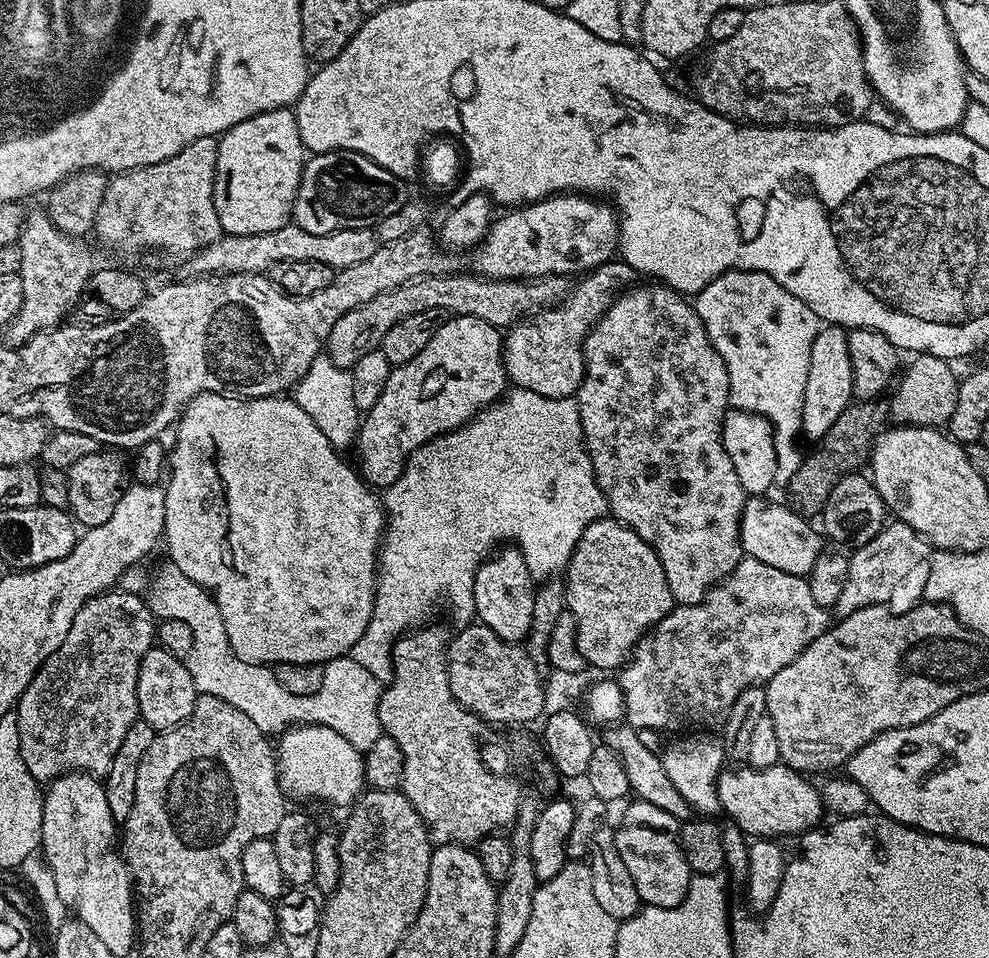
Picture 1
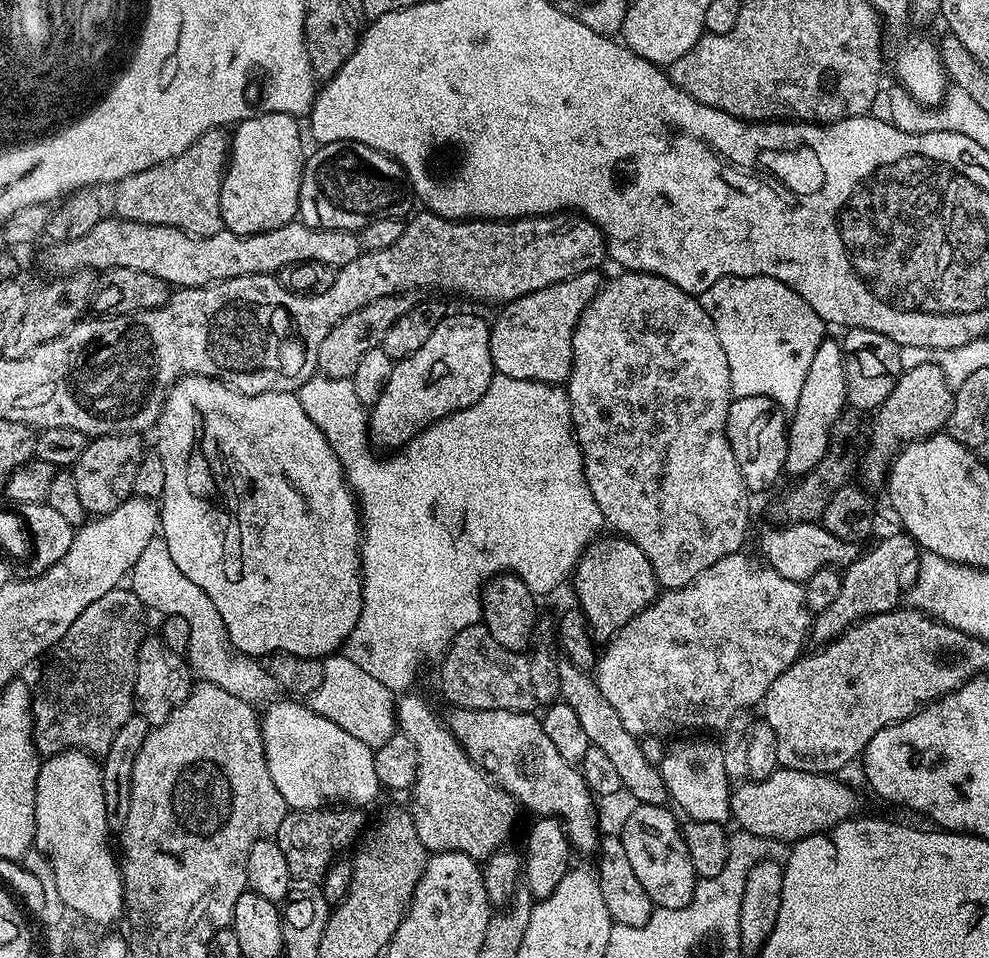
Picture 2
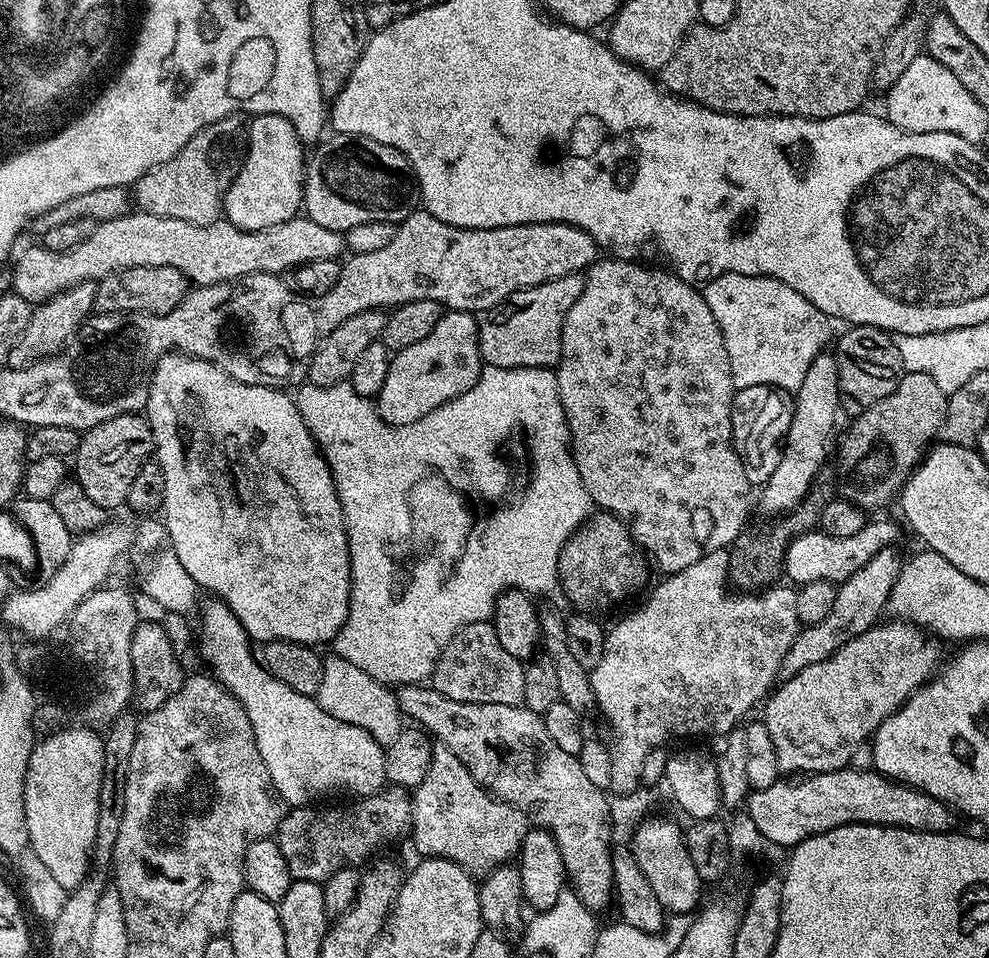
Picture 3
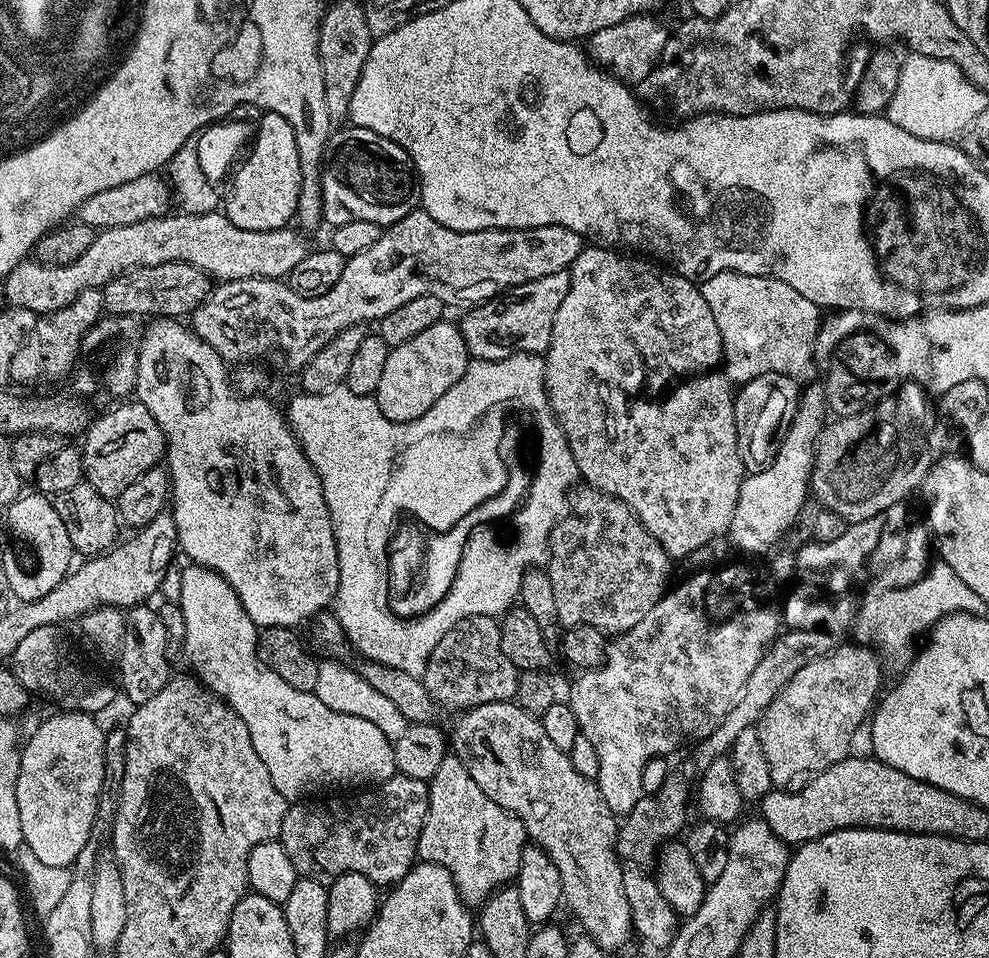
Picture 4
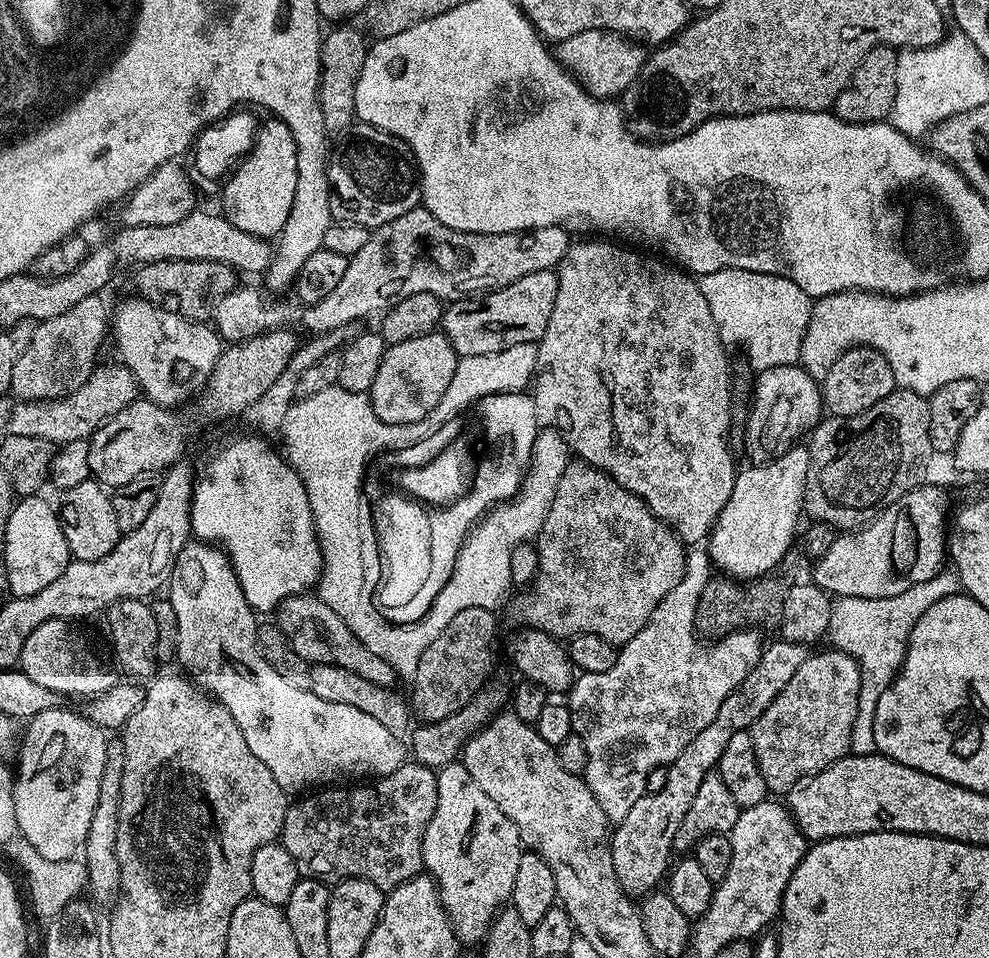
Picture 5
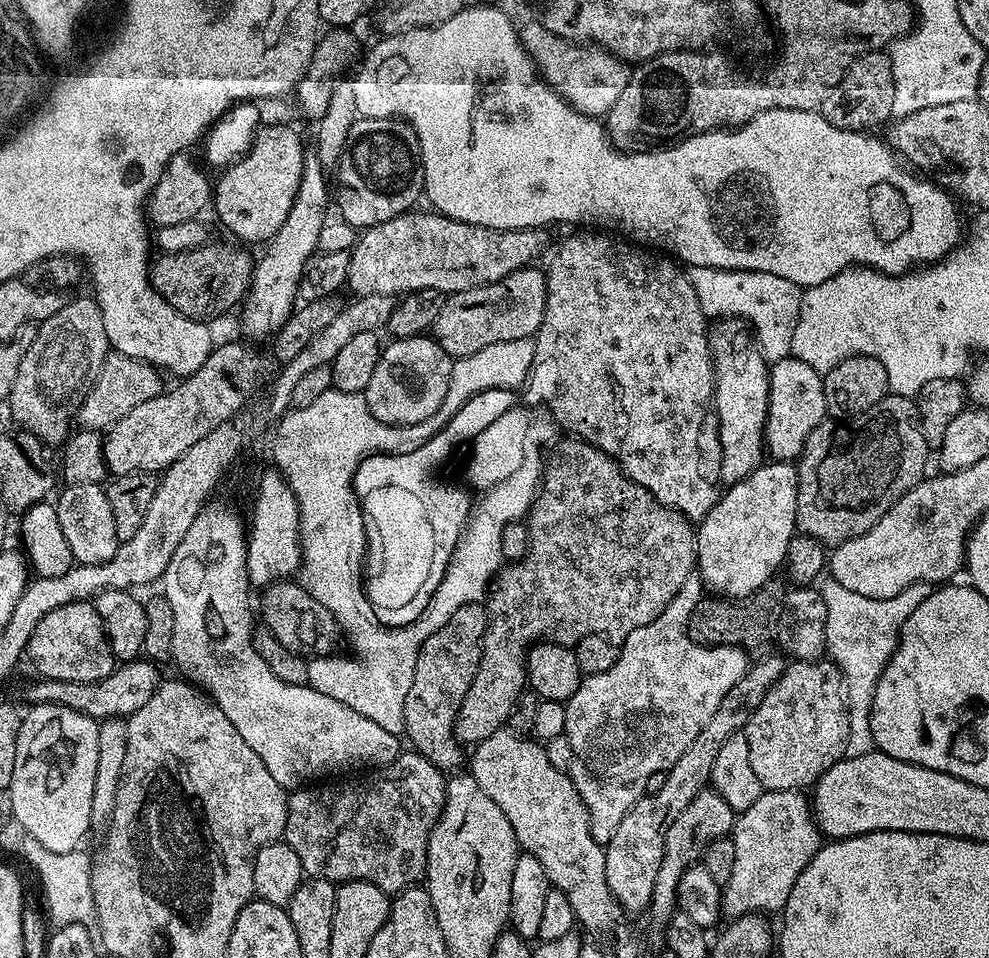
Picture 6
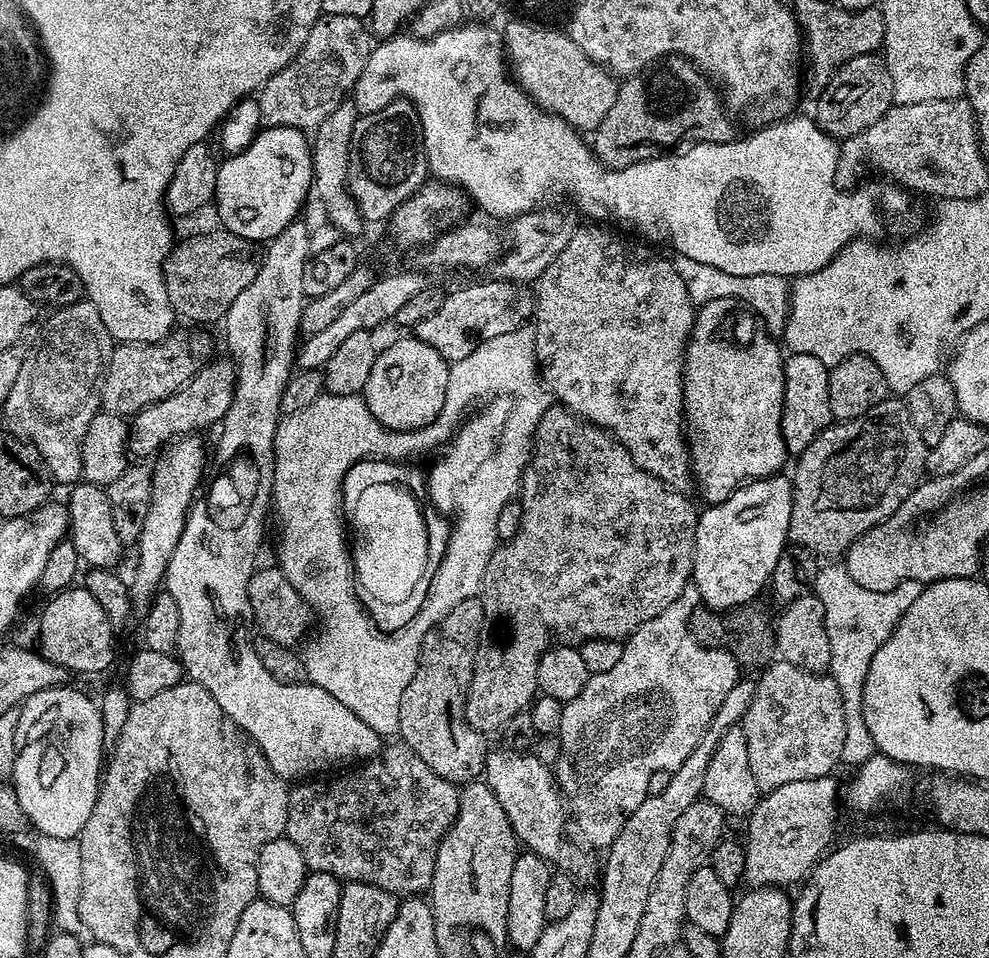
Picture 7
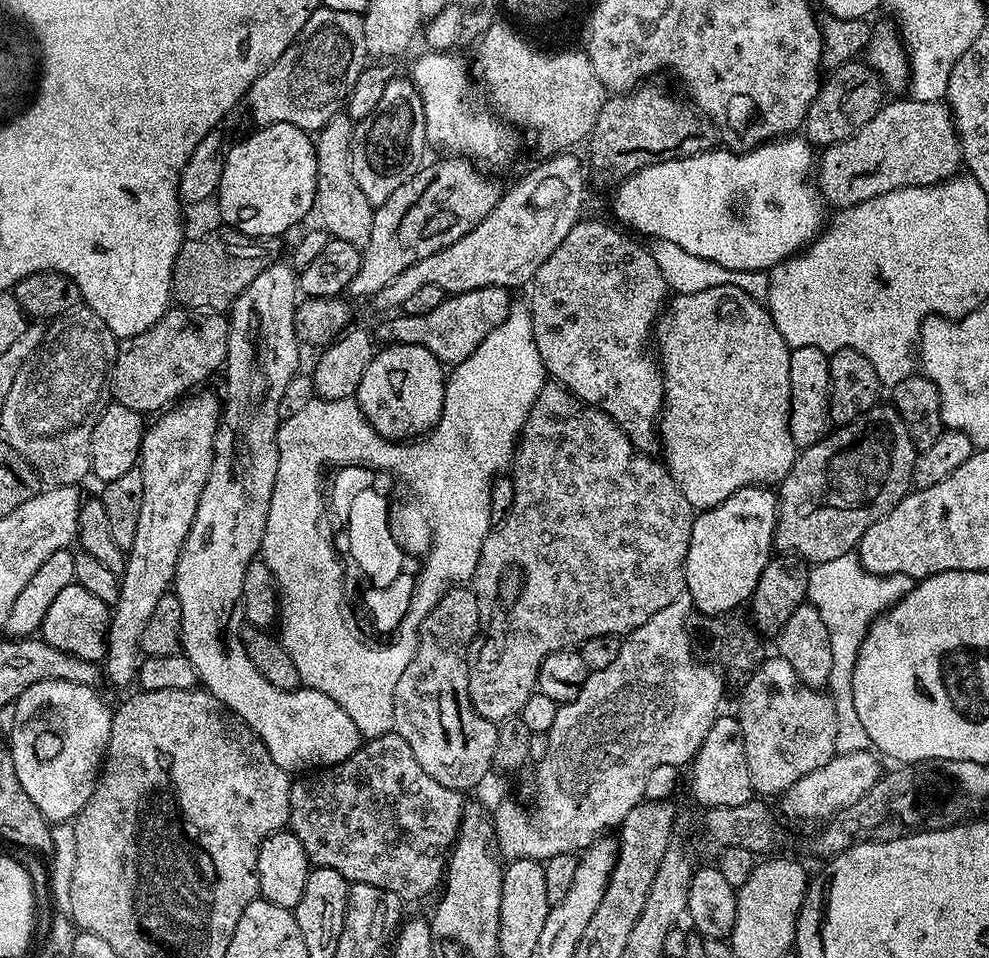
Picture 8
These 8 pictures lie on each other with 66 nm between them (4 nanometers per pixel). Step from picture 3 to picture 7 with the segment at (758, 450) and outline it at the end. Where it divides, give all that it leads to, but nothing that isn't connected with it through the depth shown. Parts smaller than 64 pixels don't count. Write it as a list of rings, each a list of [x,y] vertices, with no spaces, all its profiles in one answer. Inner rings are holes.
[[[797,352],[784,356],[784,401],[782,402],[780,426],[784,446],[789,454],[799,454],[822,434],[822,430],[833,423],[830,410],[830,386],[828,385],[829,365],[818,362],[812,354],[798,354]]]

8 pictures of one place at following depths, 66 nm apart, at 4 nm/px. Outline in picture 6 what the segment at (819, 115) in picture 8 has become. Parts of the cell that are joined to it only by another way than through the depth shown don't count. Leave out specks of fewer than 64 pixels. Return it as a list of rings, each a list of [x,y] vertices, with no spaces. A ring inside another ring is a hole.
[[[887,51],[865,52],[846,70],[842,82],[830,90],[819,111],[834,126],[851,132],[876,130],[879,124],[887,125],[894,116],[893,64]]]

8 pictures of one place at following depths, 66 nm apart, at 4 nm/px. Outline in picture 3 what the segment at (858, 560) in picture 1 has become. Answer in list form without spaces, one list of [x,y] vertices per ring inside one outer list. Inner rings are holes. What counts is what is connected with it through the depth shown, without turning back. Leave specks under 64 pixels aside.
[[[895,547],[884,548],[862,570],[850,574],[836,589],[834,607],[830,609],[830,614],[822,618],[822,622],[801,627],[797,632],[790,650],[786,650],[786,658],[782,658],[780,671],[778,673],[781,681],[794,678],[798,670],[806,670],[806,666],[814,666],[814,662],[822,662],[830,658],[843,644],[850,642],[858,634],[870,630],[881,619],[880,614],[884,614],[888,607],[890,590],[895,586],[896,579],[900,577],[902,567],[902,556],[896,553]]]

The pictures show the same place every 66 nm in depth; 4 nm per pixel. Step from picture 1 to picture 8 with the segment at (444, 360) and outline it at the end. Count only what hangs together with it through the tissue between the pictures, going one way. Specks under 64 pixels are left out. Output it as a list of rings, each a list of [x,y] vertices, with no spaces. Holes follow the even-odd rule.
[[[392,344],[372,357],[354,397],[374,430],[387,440],[408,442],[436,427],[444,409],[446,368],[422,346]]]

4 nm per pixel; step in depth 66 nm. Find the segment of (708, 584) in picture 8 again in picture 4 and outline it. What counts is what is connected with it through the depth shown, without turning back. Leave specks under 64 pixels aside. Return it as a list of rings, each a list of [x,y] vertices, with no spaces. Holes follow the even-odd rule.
[[[816,382],[809,388],[805,387],[800,394],[800,408],[794,414],[794,422],[788,427],[784,441],[780,443],[778,454],[770,466],[761,472],[745,475],[742,490],[738,494],[738,506],[734,510],[734,518],[730,518],[726,533],[727,539],[732,539],[732,544],[738,551],[771,553],[800,517],[800,511],[806,507],[807,500],[804,499],[809,499],[810,496],[816,439],[826,423],[824,412],[826,413],[826,401],[823,383]]]

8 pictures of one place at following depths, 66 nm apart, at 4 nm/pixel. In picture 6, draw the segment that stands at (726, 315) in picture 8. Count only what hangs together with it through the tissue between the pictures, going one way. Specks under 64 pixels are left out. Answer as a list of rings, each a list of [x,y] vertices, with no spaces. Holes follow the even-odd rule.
[[[724,318],[710,328],[712,366],[716,374],[714,420],[720,423],[720,476],[725,485],[737,484],[766,460],[764,427],[768,421],[768,370],[760,345],[749,325]]]

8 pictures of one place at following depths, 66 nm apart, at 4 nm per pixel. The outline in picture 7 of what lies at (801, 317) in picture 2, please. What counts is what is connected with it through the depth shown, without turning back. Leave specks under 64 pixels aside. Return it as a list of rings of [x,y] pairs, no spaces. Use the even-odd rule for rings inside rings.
[[[676,256],[672,260],[672,266],[682,278],[682,282],[686,284],[686,294],[690,294],[693,305],[714,302],[718,298],[731,298],[751,309],[769,333],[783,333],[784,324],[788,320],[790,291],[789,281],[785,277],[774,274],[750,274],[749,276],[726,274],[726,270],[718,270],[718,266],[706,266],[706,262],[694,262],[694,258],[685,256]]]

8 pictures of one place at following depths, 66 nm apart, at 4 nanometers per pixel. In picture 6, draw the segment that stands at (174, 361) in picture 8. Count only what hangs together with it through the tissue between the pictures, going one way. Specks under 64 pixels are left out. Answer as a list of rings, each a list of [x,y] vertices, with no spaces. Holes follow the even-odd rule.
[[[109,351],[102,370],[94,377],[92,389],[80,404],[78,424],[84,430],[104,430],[117,424],[134,406],[142,406],[142,402],[150,402],[162,391],[161,373],[153,365],[144,360],[130,358],[121,352]]]

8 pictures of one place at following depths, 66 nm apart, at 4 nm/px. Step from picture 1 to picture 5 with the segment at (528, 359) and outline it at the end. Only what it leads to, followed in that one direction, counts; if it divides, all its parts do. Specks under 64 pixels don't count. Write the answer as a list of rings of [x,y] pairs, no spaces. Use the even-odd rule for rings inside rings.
[[[538,270],[538,274],[526,274],[526,278],[510,282],[510,286],[496,288],[475,298],[451,301],[444,310],[442,331],[450,346],[454,346],[457,357],[494,354],[510,346],[536,344],[542,334],[546,334],[554,298],[558,298],[555,271]]]

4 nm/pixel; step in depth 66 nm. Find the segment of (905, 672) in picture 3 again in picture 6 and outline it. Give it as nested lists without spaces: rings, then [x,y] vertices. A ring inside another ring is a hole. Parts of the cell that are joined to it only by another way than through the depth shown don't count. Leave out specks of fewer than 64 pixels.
[[[828,658],[789,663],[762,698],[762,706],[754,710],[743,734],[750,745],[750,766],[763,791],[804,790],[815,785],[821,774],[845,757],[848,706],[840,667]]]

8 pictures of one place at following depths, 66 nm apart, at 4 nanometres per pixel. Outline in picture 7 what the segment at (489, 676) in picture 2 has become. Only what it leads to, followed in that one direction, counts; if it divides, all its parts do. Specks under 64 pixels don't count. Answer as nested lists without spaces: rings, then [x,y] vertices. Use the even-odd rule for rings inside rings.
[[[479,599],[458,602],[454,610],[447,612],[425,634],[416,673],[402,694],[398,710],[399,739],[408,744],[434,774],[457,786],[463,786],[483,773],[484,758],[490,751],[489,745],[484,745],[485,733],[471,728],[464,717],[472,662],[483,631],[484,607]]]

